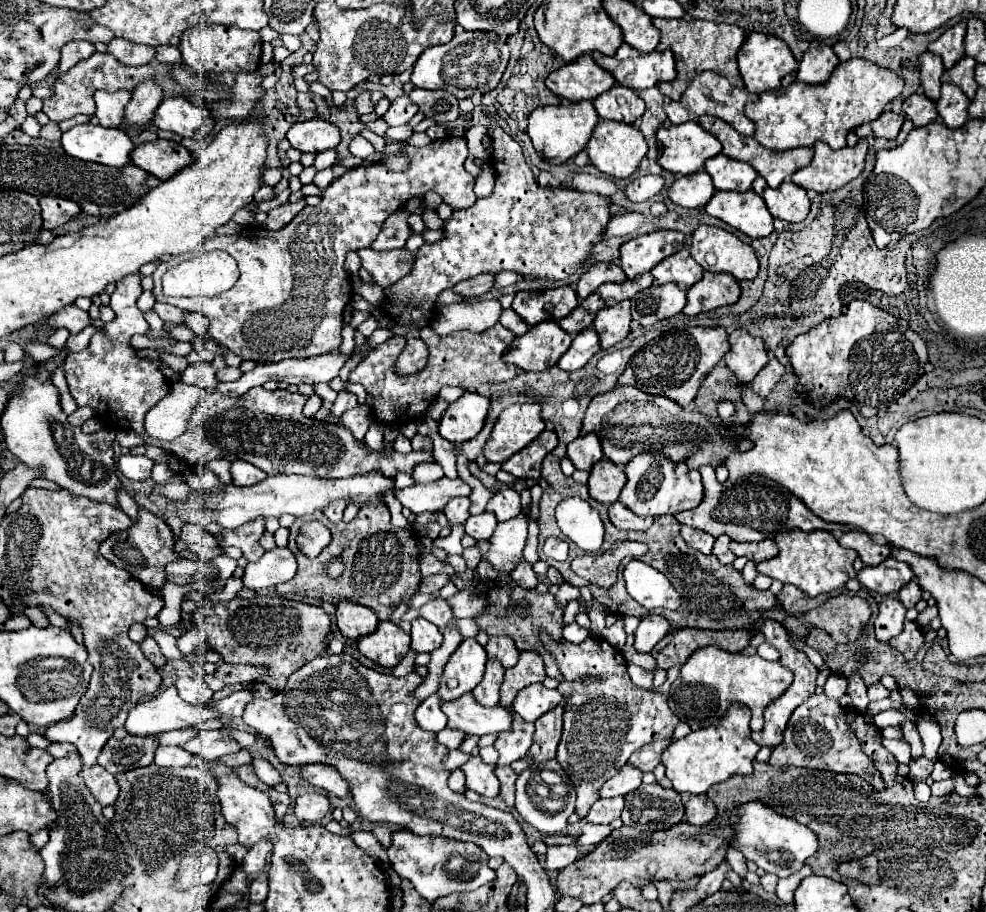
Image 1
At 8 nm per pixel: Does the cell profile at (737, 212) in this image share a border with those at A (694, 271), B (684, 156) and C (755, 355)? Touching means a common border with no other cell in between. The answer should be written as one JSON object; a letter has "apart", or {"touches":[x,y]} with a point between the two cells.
{"A":"apart","B":"apart","C":"apart"}

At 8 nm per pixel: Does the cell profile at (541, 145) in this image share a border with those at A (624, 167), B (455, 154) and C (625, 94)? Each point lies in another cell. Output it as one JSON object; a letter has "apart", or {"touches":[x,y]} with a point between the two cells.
{"A":{"touches":[590,133]},"B":"apart","C":{"touches":[595,110]}}

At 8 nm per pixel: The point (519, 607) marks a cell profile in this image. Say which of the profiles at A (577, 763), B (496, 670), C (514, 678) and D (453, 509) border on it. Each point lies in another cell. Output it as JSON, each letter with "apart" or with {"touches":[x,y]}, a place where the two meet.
{"A":{"touches":[549,652]},"B":"apart","C":{"touches":[541,657]},"D":"apart"}

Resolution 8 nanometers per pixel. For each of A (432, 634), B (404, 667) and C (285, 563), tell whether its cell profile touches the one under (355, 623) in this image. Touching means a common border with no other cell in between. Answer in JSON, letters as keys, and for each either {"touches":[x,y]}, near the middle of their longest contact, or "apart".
{"A":"apart","B":"apart","C":"apart"}

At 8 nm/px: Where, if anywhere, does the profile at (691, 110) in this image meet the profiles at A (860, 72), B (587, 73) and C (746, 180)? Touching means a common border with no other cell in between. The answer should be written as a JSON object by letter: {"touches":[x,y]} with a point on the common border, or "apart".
{"A":{"touches":[749,117]},"B":"apart","C":"apart"}

